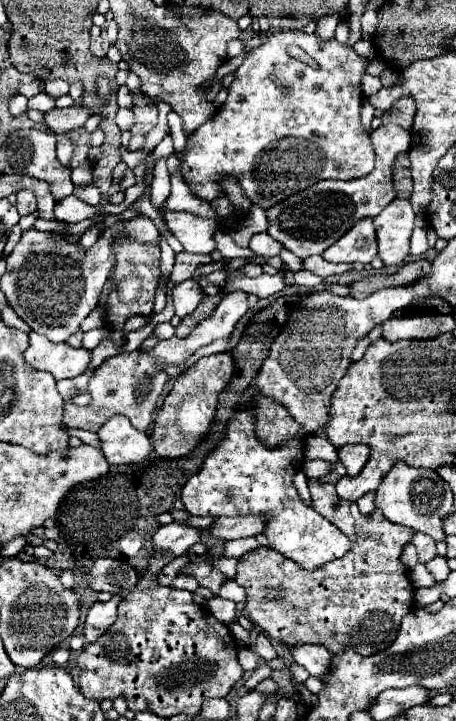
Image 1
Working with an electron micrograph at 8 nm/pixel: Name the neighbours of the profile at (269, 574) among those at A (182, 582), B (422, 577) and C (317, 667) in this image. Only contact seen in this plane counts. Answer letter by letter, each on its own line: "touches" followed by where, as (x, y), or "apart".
A: apart
B: touches (409, 579)
C: touches (314, 643)

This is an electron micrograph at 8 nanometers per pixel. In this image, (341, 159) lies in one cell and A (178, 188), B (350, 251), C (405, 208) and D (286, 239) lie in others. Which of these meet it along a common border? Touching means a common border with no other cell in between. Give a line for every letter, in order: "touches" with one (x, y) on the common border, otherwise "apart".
A: touches (182, 175)
B: apart
C: apart
D: touches (324, 180)

